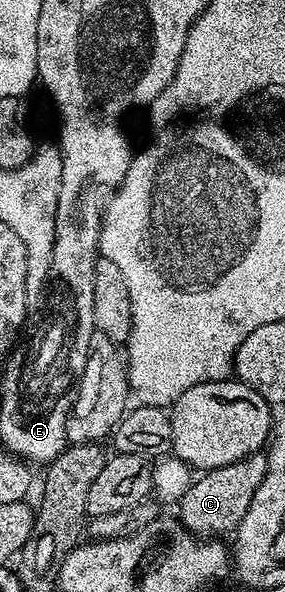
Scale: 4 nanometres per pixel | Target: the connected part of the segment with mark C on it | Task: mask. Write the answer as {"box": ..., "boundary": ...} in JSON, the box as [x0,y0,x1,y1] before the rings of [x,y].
{"box":[179,451,268,538],"boundary":[[[264,451],[252,452],[239,462],[231,462],[222,468],[210,468],[197,481],[190,483],[181,499],[179,519],[185,529],[198,538],[221,538],[224,532],[236,533],[239,522],[243,522],[243,514],[247,514],[247,506],[251,506],[251,498],[255,498],[255,490],[259,490],[259,482],[267,474],[268,455]]]}

